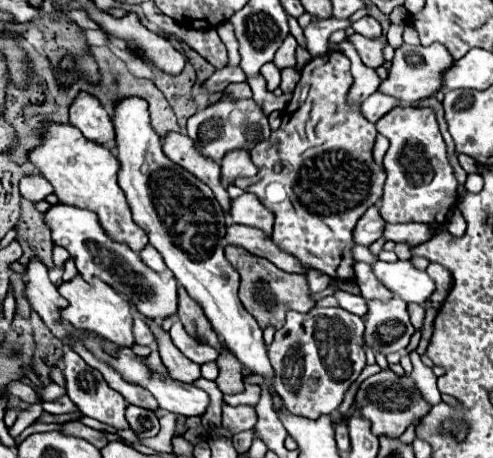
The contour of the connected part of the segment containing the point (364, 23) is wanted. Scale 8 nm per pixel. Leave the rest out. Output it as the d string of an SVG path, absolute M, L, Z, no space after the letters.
M365 16L352 24L352 28L368 38L382 36L381 24L371 16Z

